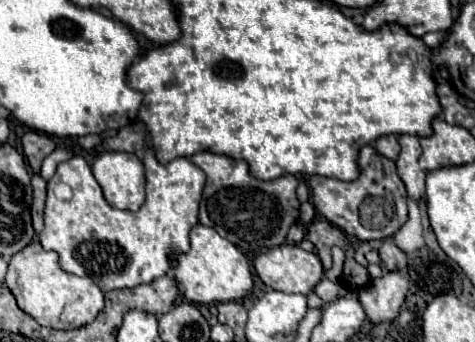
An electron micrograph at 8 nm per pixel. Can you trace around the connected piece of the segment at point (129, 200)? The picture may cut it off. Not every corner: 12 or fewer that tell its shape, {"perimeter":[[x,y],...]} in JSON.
{"perimeter":[[106,151],[92,173],[112,207],[142,207],[144,165]]}

